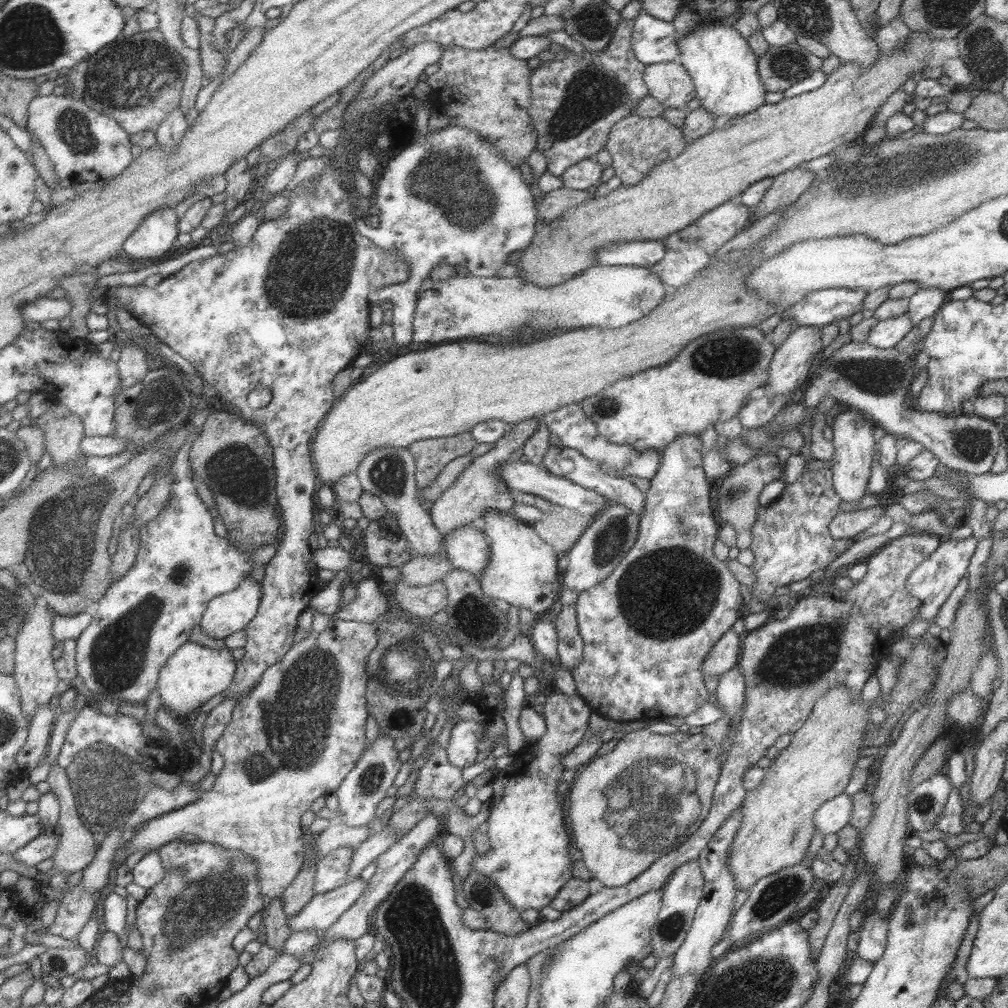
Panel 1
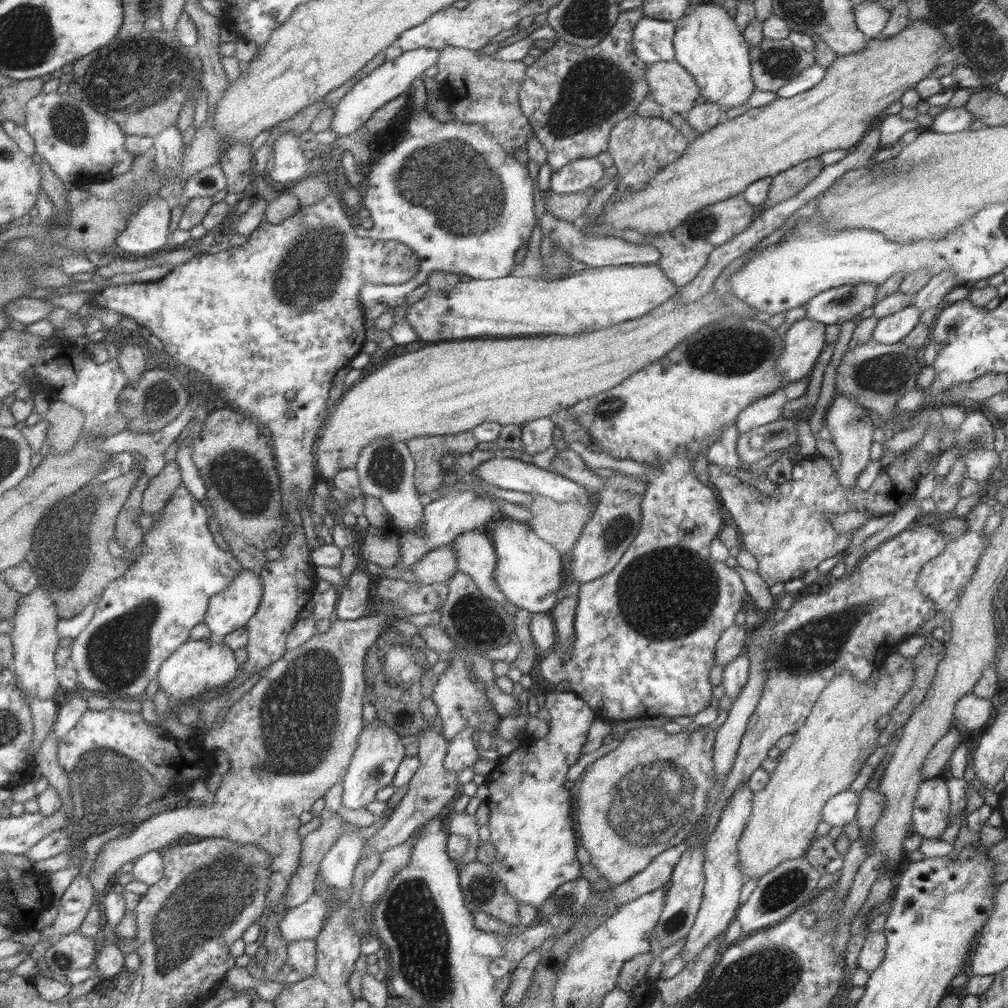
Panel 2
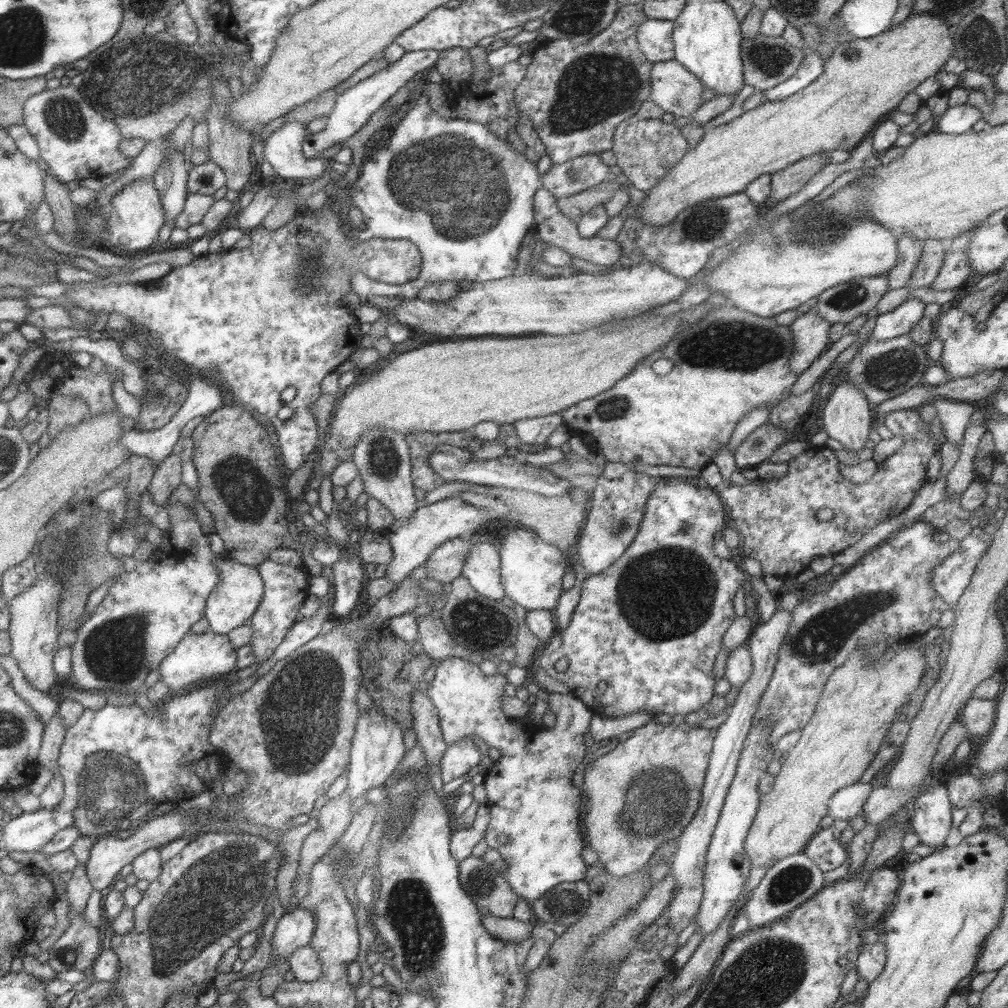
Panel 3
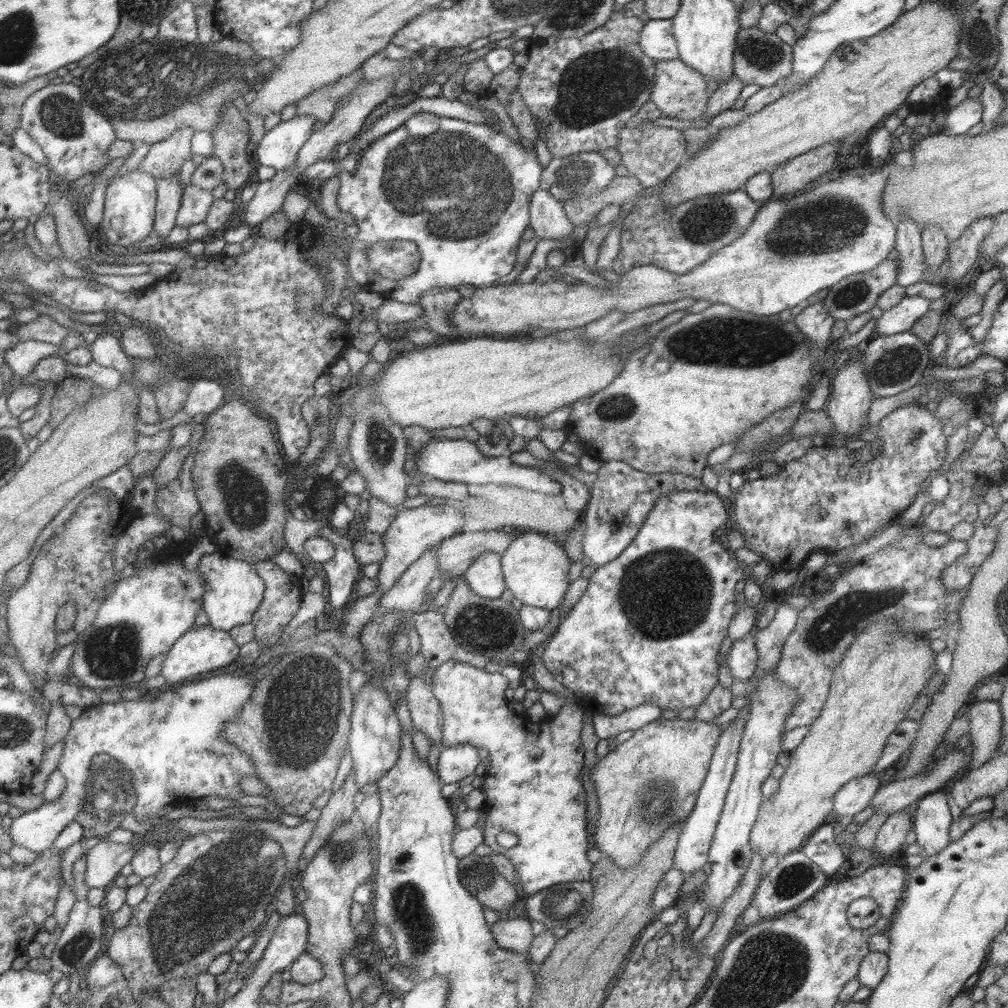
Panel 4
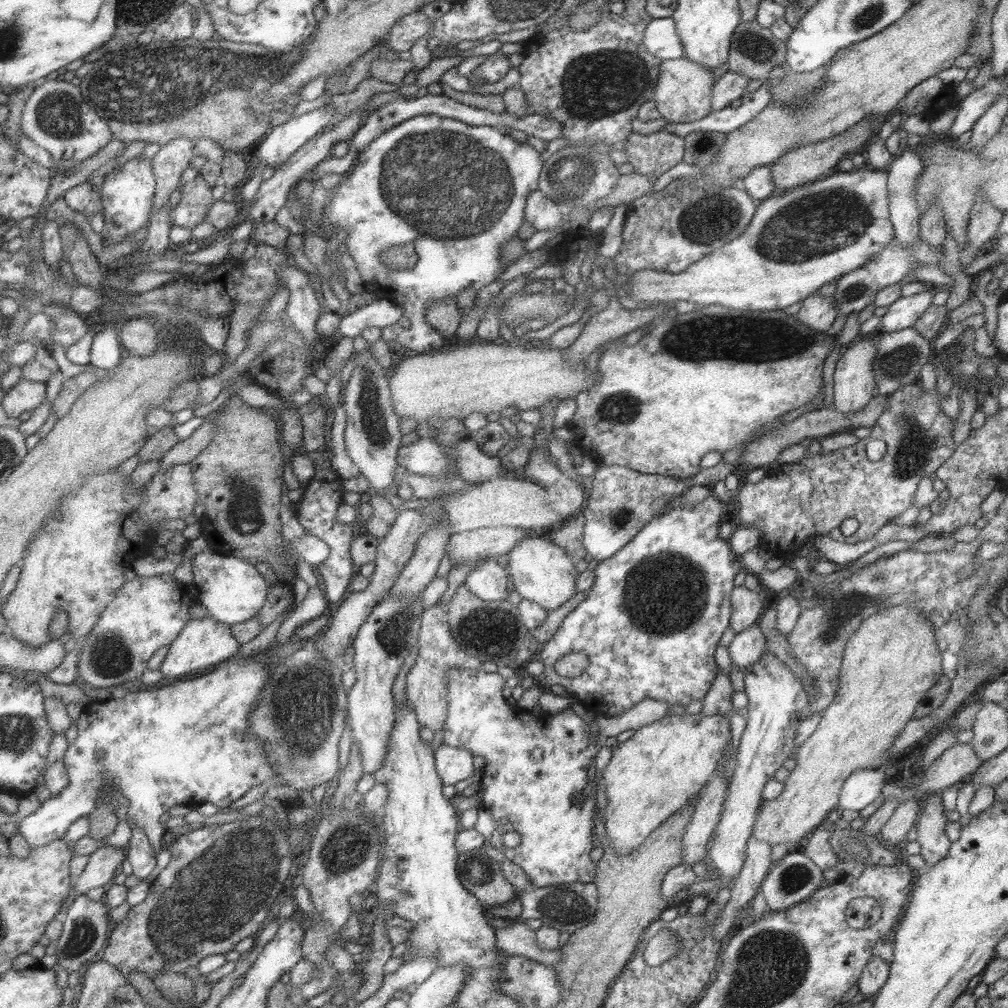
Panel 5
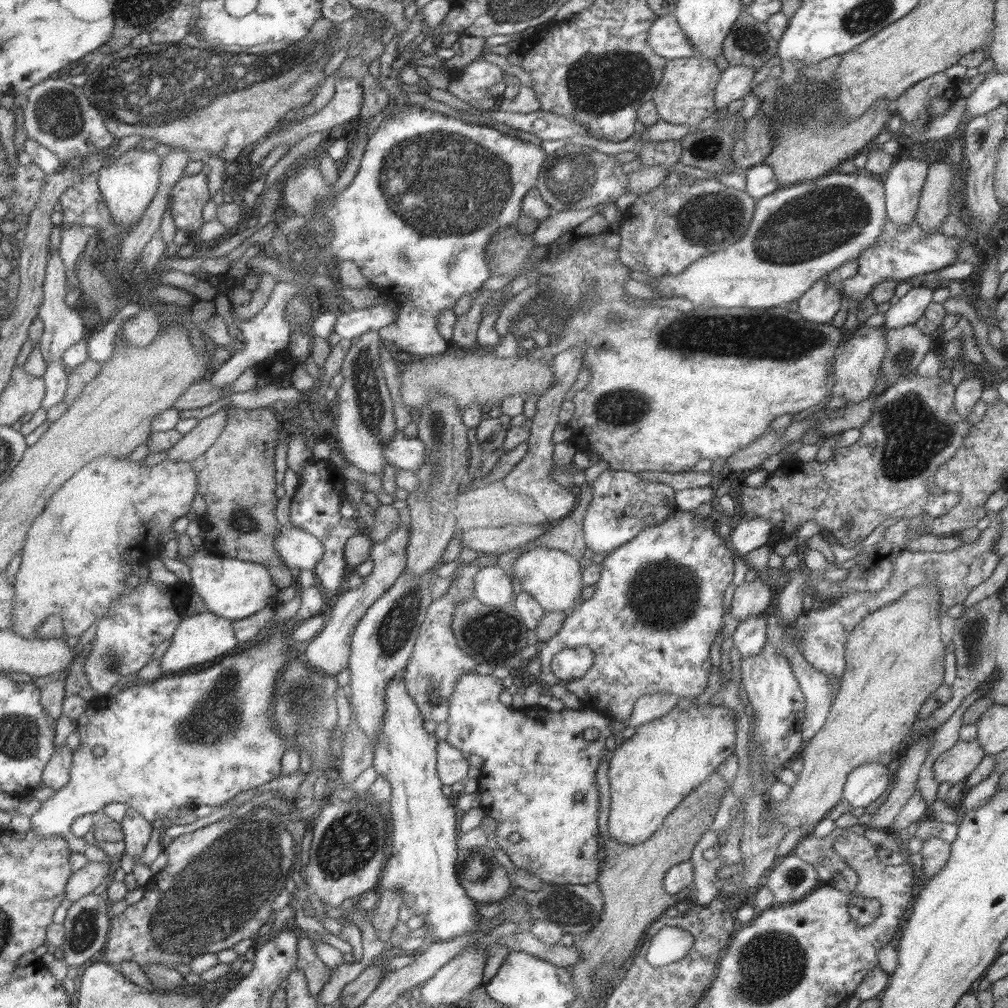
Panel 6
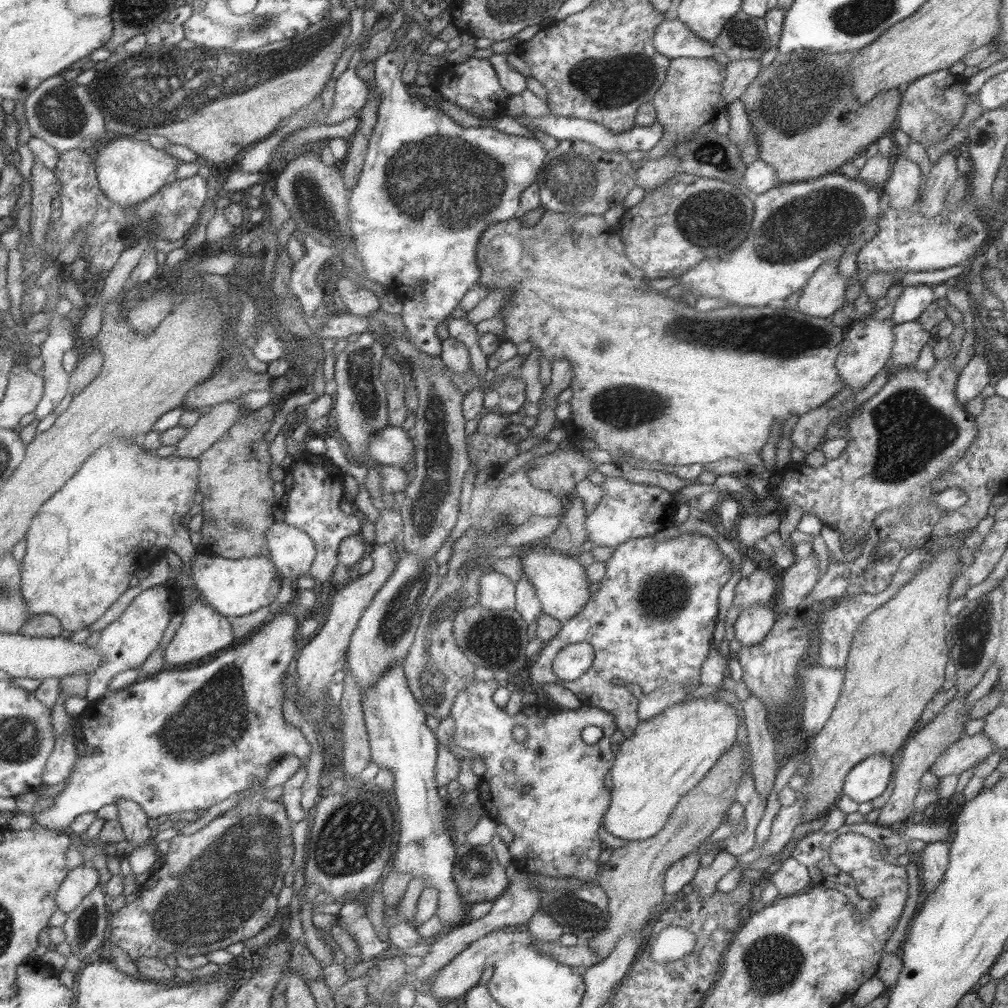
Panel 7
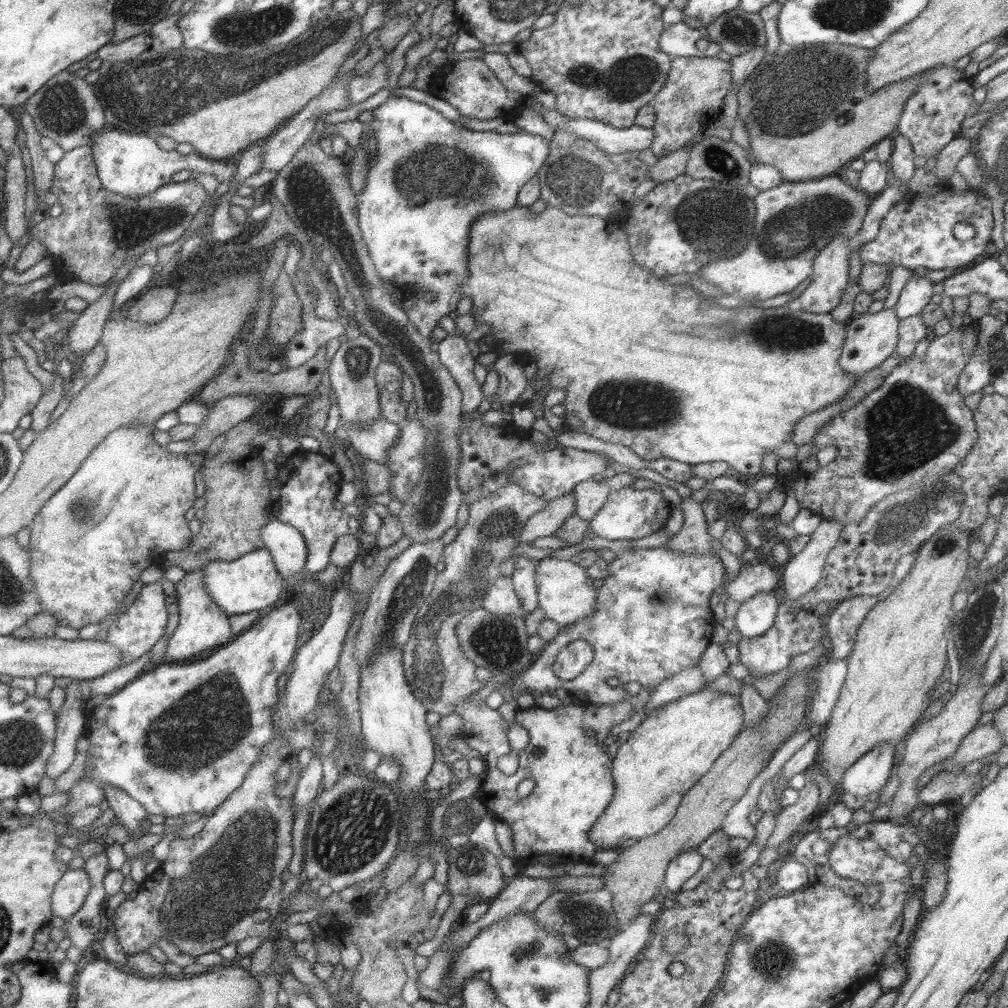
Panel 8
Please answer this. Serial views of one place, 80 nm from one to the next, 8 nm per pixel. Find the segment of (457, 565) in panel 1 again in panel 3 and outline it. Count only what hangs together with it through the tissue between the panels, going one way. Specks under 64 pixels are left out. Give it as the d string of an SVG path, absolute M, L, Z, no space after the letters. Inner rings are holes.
M488 540L471 545L463 563L462 575L471 588L485 598L500 601L506 595L500 581L498 547Z

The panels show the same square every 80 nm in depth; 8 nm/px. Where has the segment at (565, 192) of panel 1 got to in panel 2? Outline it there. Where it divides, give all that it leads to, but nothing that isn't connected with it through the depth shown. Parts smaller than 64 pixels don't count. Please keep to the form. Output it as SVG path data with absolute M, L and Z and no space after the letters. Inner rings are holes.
M590 186L569 194L555 194L551 192L545 201L545 211L551 213L559 220L575 223L583 216L589 200L593 198L593 194L598 189L595 186Z

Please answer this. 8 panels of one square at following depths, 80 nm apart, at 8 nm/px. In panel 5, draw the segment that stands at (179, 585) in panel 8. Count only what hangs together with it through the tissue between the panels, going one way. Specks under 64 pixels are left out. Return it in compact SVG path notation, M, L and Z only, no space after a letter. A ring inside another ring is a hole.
M209 616L201 619L189 619L168 645L168 653L160 663L161 674L167 680L186 679L208 673L229 658L238 656L237 650L240 647L230 626Z

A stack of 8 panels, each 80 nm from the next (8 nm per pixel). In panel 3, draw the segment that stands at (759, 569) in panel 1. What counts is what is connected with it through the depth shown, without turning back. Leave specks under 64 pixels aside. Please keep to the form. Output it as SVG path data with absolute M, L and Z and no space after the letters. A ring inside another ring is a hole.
M918 409L895 410L883 418L883 425L891 431L893 437L901 439L901 446L883 462L876 464L874 474L863 483L853 483L839 473L835 452L825 446L812 446L802 454L791 458L786 465L787 474L777 479L756 479L744 485L733 485L721 478L717 465L705 464L699 471L701 478L709 489L715 490L718 497L729 508L729 516L733 520L733 528L742 538L740 549L743 556L754 558L760 562L764 575L771 574L777 578L791 578L808 568L809 563L820 556L833 556L847 546L855 544L865 534L886 519L899 516L909 506L921 485L927 480L925 470L931 456L940 449L929 432L929 423L919 418ZM828 508L833 511L831 520L816 520L817 510Z

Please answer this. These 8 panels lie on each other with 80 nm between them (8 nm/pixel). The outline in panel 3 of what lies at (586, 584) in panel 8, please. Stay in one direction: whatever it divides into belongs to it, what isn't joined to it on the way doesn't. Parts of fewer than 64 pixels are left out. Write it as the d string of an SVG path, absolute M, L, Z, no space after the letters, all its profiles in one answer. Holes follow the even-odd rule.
M511 528L511 532L500 538L498 553L500 554L500 581L506 596L513 603L526 610L554 610L561 592L561 578L565 574L565 557L556 546L541 540L533 531L523 528Z

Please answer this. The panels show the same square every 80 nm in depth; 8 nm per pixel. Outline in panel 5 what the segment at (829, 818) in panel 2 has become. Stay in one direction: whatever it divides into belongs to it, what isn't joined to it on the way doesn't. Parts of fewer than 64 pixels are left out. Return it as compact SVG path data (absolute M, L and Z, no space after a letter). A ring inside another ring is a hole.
M883 768L854 770L840 788L836 809L858 812L880 795L887 782Z

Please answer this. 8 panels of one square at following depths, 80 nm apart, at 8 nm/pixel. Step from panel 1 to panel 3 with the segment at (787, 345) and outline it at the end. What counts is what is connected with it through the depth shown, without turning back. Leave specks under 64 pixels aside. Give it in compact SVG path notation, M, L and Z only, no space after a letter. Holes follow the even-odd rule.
M813 308L797 314L789 326L793 344L788 365L793 374L801 375L803 370L807 370L807 366L829 347L831 341L828 334L831 325Z

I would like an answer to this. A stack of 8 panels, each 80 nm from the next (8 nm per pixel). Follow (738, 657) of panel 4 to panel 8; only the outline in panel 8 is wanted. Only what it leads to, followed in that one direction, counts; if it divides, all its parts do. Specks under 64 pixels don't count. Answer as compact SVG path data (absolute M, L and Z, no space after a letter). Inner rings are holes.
M776 589L755 593L739 603L734 627L741 637L753 638L763 634L772 624L778 609L780 592Z

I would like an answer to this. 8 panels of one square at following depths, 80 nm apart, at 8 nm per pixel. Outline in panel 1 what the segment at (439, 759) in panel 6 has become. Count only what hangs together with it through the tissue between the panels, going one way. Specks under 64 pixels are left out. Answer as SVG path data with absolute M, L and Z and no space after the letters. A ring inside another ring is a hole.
M459 720L453 723L446 748L447 760L459 769L473 764L475 756L479 754L477 745L482 745L482 732L483 727L472 720Z

